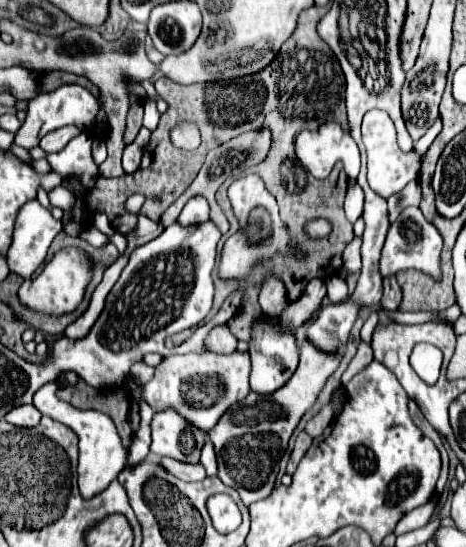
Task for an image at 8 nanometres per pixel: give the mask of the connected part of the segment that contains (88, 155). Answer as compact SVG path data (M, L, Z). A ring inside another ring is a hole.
M79 133L63 151L49 153L47 161L61 177L75 177L81 183L83 191L89 191L95 187L95 181L99 177L99 167L93 161L91 145L93 137L89 133Z

